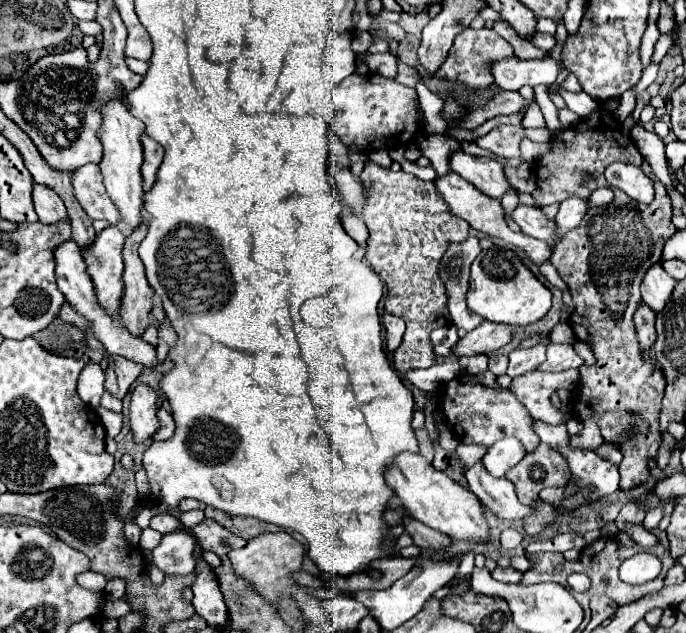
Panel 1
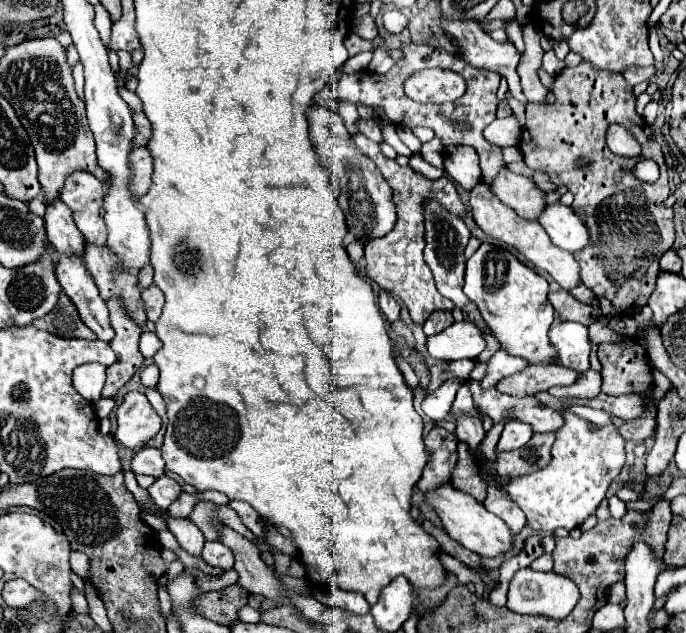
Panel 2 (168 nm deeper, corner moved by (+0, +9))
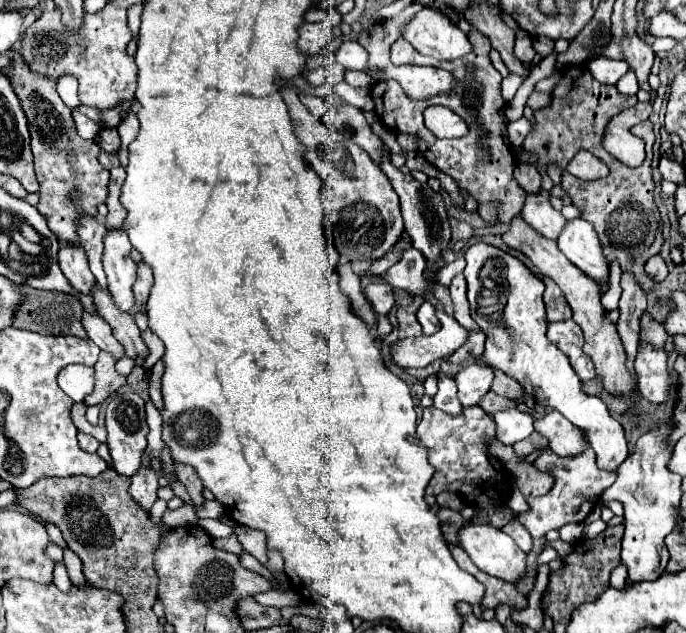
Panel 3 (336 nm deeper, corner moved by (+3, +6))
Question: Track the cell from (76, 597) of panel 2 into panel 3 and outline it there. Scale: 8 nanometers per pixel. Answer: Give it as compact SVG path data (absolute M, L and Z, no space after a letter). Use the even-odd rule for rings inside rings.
M55 562L53 584L55 584L59 590L69 590L69 588L71 588L71 580L69 580L69 576L67 576L67 570L65 570L65 564L63 564L63 562Z

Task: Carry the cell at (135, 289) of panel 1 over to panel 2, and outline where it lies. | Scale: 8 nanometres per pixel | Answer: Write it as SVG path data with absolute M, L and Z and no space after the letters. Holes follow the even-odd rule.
M122 297L108 299L110 309L110 321L116 331L116 337L110 341L116 363L106 369L106 385L102 391L102 397L114 397L122 385L128 383L128 379L142 367L144 355L138 349L138 341L142 335L142 329L134 323L134 319L126 313Z

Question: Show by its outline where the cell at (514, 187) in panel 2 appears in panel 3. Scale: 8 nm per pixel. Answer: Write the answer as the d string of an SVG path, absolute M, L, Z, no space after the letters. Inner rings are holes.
M527 194L525 206L521 210L521 218L543 238L557 240L561 228L565 228L567 220L559 210L555 210L545 194Z

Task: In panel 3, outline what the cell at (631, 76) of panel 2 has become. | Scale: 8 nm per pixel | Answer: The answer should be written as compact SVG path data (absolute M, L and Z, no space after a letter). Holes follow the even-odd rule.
M597 56L589 60L589 72L605 84L617 84L619 78L623 78L629 70L629 66L623 60L609 60L605 56Z

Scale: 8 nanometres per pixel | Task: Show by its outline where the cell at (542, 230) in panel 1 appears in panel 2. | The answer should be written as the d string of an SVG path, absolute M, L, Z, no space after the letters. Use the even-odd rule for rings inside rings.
M560 201L546 205L538 217L538 223L550 235L554 245L570 253L582 249L588 243L586 225L578 219L578 215L570 207L562 205Z

